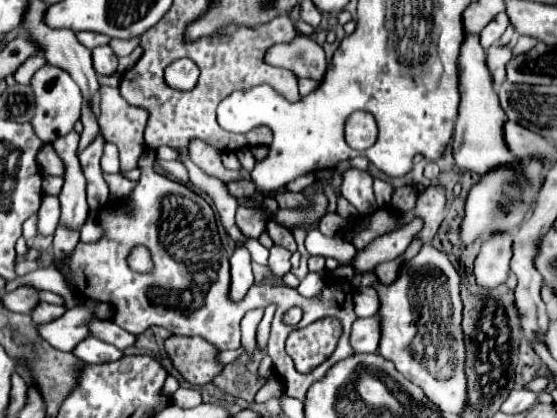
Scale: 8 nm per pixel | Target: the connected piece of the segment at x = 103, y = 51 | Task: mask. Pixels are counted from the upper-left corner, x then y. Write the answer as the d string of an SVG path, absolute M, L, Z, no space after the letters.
M108 45L96 47L92 51L92 61L94 61L96 73L102 77L110 77L110 75L118 73L118 57L114 55L114 51Z

